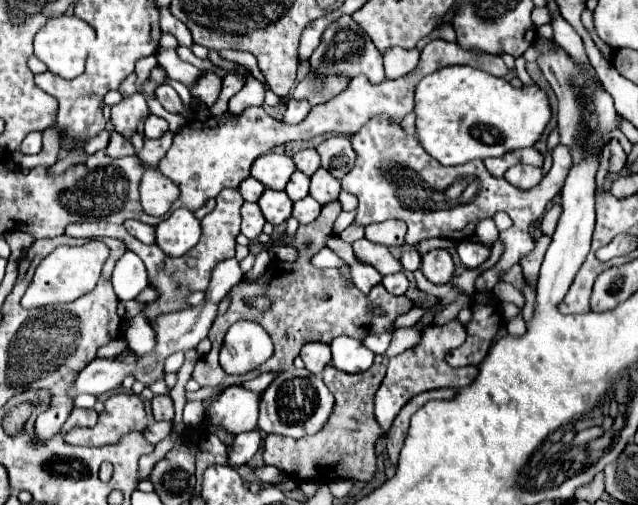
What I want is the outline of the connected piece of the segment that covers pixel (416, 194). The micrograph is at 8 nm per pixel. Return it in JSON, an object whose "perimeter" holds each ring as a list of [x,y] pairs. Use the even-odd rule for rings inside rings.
{"perimeter":[[[374,117],[350,139],[356,151],[356,163],[352,171],[342,177],[342,189],[358,197],[358,209],[354,217],[356,225],[366,227],[388,219],[400,219],[408,225],[406,243],[416,245],[428,237],[468,241],[474,237],[478,221],[494,217],[498,211],[504,211],[512,217],[513,226],[499,233],[505,245],[504,253],[492,269],[478,275],[478,291],[492,291],[492,285],[502,281],[502,275],[512,265],[516,265],[520,257],[533,250],[535,241],[528,233],[528,225],[542,217],[548,201],[560,193],[566,173],[572,167],[570,149],[556,145],[552,151],[552,169],[536,187],[522,191],[506,183],[506,179],[492,177],[480,159],[456,167],[440,165],[424,151],[414,135],[406,135],[398,123],[386,123],[384,117]]]}

